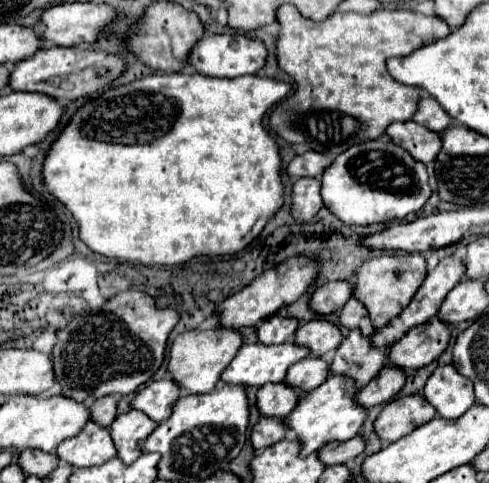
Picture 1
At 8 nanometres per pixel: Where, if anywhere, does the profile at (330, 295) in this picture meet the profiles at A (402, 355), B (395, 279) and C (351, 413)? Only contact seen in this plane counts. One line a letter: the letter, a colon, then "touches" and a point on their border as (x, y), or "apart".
A: apart
B: touches (353, 289)
C: apart

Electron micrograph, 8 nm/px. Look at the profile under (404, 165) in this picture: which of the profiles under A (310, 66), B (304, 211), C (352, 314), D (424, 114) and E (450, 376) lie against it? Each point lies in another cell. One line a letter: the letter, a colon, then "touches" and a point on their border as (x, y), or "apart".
A: touches (357, 143)
B: touches (320, 191)
C: apart
D: apart
E: apart

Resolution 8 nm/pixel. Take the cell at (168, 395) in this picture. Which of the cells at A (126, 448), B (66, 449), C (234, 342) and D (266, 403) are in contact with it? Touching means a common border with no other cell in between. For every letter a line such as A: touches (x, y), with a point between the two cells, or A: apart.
A: touches (145, 415)
B: apart
C: touches (177, 385)
D: apart

